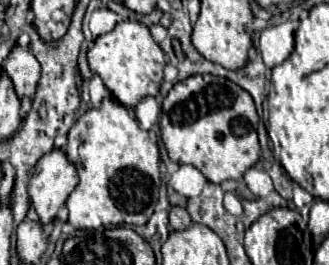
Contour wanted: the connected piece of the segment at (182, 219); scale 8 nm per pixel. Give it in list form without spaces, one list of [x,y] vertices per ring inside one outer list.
[[[172,207],[168,217],[170,217],[170,227],[174,231],[182,231],[192,223],[192,219],[190,219],[190,215],[188,215],[188,211],[184,207]]]

